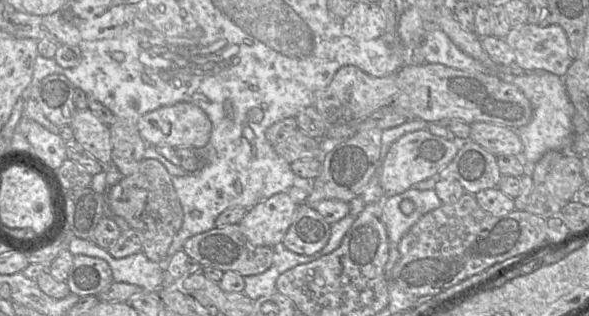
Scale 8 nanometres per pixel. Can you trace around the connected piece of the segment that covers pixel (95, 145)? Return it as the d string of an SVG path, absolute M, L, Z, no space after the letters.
M88 108L76 109L69 126L73 138L103 166L111 163L109 127L103 124Z

